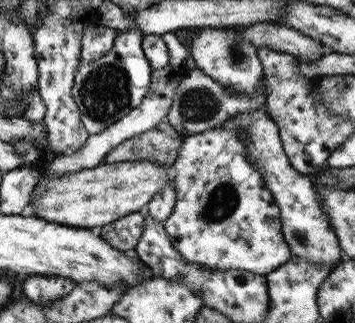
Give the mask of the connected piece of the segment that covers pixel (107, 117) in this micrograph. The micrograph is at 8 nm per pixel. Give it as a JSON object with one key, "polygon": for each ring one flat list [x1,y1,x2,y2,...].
{"polygon":[[127,30,116,34,113,48,100,59,78,62,75,72,72,97,79,108,83,126,90,135,99,134,104,128,111,126,123,118,133,108,139,106,148,93,153,69,148,63,142,49,144,35,139,30]]}

